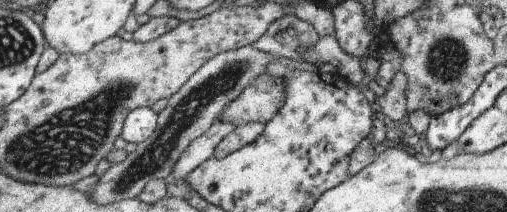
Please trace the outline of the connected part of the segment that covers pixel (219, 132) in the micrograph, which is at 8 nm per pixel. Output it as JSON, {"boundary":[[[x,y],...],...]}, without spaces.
{"boundary":[[[218,119],[210,127],[208,132],[205,132],[200,138],[197,138],[188,147],[188,150],[182,154],[182,158],[174,166],[172,177],[184,179],[193,170],[196,170],[198,166],[210,160],[214,156],[214,150],[218,148],[220,142],[228,134],[232,134],[237,128],[238,126],[236,124],[230,124],[230,122],[224,122],[224,120]]]}

